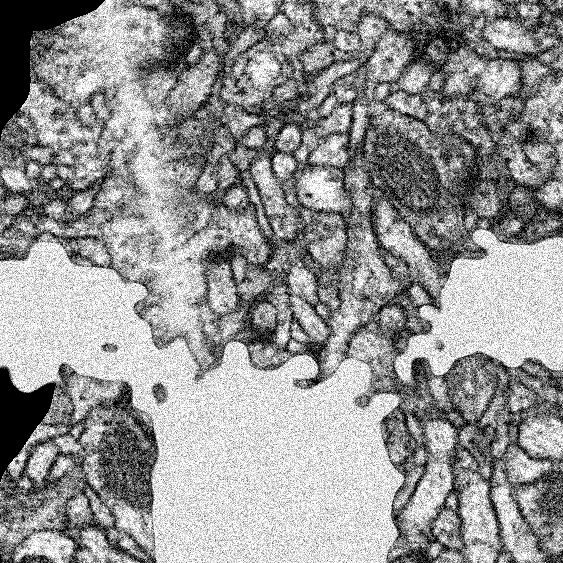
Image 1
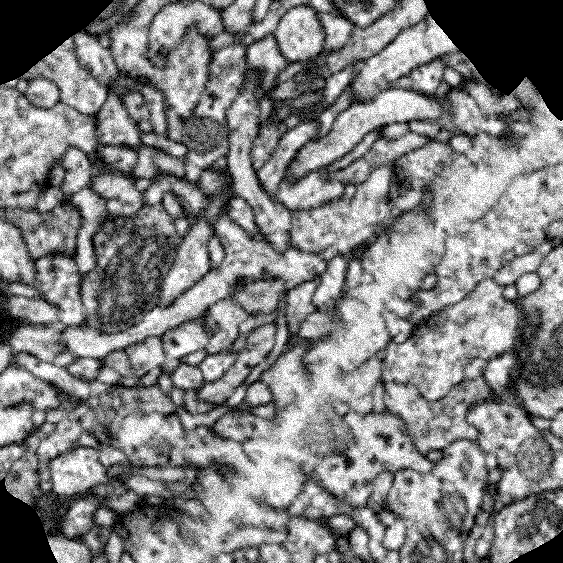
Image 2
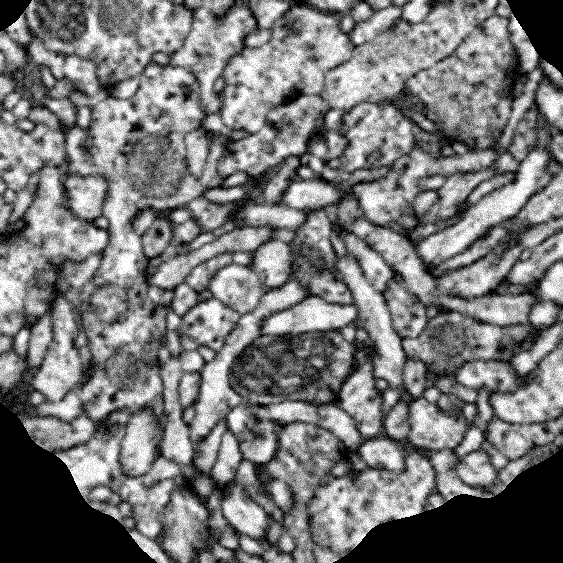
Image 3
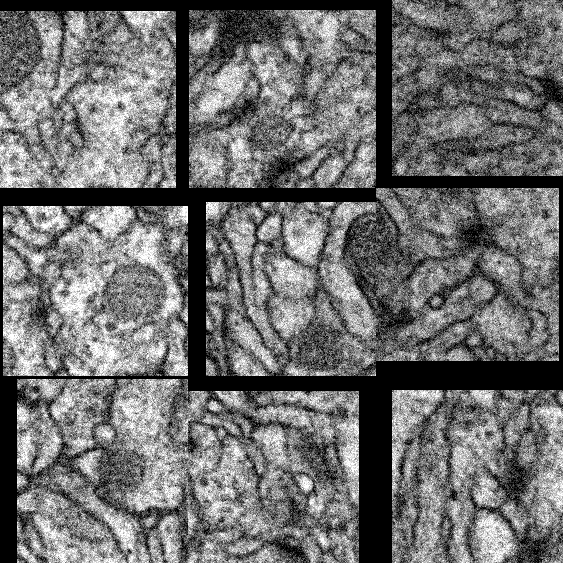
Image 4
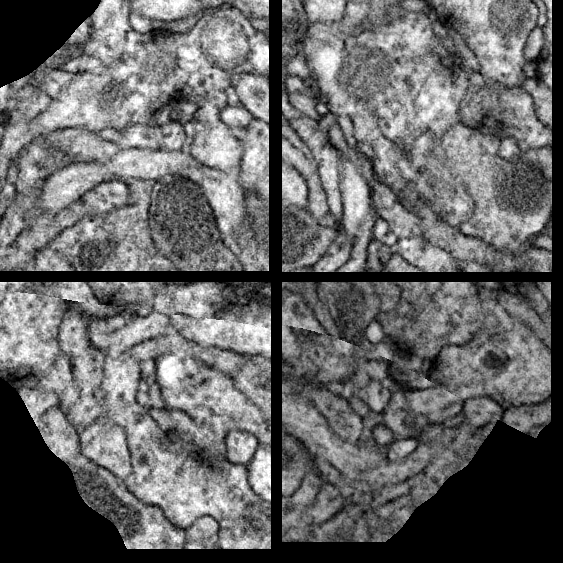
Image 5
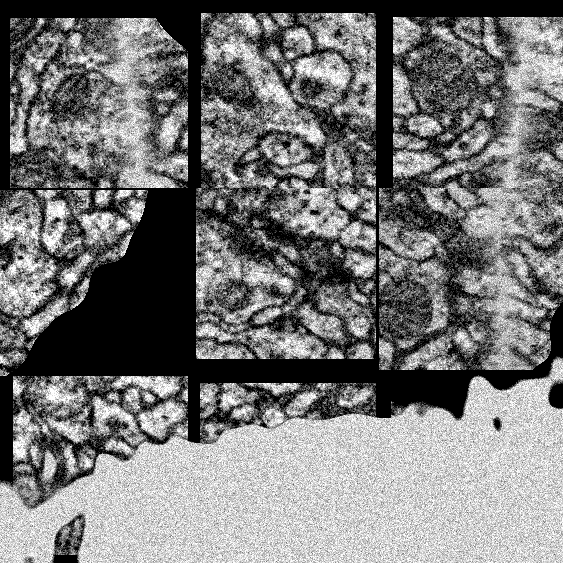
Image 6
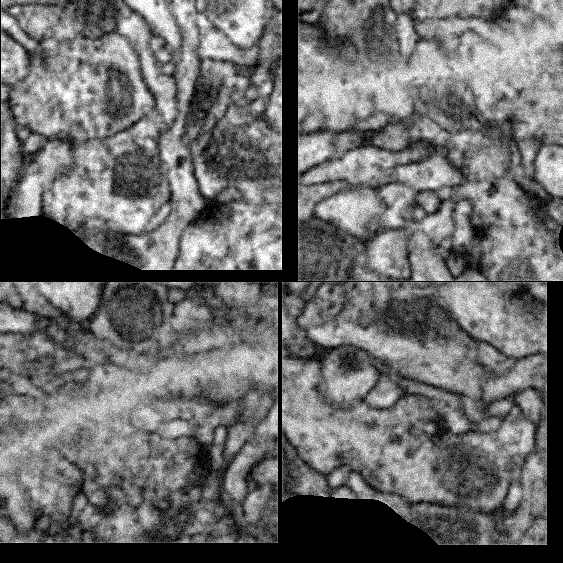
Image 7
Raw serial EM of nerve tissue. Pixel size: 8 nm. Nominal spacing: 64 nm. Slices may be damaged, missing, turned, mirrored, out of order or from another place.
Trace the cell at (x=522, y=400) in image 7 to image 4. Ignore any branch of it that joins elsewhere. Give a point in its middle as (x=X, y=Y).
(x=456, y=335)

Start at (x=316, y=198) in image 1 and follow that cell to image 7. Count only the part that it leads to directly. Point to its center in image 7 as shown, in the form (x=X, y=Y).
(x=400, y=197)

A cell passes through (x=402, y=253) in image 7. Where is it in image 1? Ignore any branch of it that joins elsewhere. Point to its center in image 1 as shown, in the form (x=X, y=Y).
(x=396, y=237)

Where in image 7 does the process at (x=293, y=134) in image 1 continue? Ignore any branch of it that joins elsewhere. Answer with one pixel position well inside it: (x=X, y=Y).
(x=428, y=200)

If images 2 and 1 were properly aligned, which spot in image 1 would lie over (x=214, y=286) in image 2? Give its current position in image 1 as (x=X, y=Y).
(x=361, y=240)

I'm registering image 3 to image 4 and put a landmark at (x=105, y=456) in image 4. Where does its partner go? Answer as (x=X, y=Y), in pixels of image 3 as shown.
(x=268, y=24)

